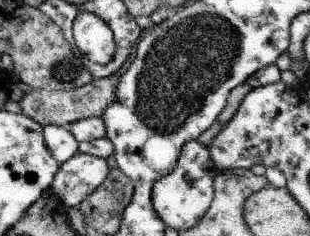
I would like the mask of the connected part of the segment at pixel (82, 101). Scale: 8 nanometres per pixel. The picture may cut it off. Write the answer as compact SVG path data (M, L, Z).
M112 75L101 79L93 78L92 83L82 85L82 87L71 88L70 90L53 90L52 88L34 88L30 93L26 93L18 104L22 110L22 116L36 120L42 127L46 125L65 126L88 117L101 117L105 114L109 105L116 99L117 87L120 77Z

